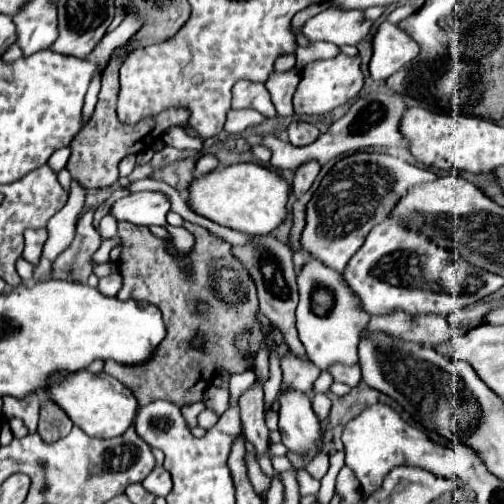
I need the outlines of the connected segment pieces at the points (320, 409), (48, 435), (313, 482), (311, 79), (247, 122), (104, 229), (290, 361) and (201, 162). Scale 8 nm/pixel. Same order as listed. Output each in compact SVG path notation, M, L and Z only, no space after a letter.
M314 394L312 408L314 408L318 418L328 416L328 412L330 412L330 398L328 398L328 394Z
M50 398L42 400L38 434L42 436L44 442L56 442L58 438L70 434L72 426L74 426L72 420L62 412L62 408L58 408L58 404L52 404Z
M306 470L298 472L298 482L300 482L300 494L308 496L308 494L316 494L320 488L320 480L312 478Z
M338 54L330 60L316 60L302 68L300 82L294 92L294 112L306 116L322 116L332 112L334 108L354 100L364 86L364 76L360 70L360 56Z
M230 110L224 130L228 134L240 134L250 126L258 126L264 122L264 116L256 110Z
M106 214L100 222L100 236L102 238L110 238L110 236L116 236L116 226L118 226L118 220L114 220L114 216Z
M286 352L282 356L282 372L284 372L284 386L290 388L302 388L302 392L312 392L312 382L319 376L321 370L316 368L310 360L298 360L294 352Z
M203 154L196 160L194 172L196 172L196 176L204 176L204 174L216 170L218 166L220 166L220 162L218 162L218 158L214 154Z

